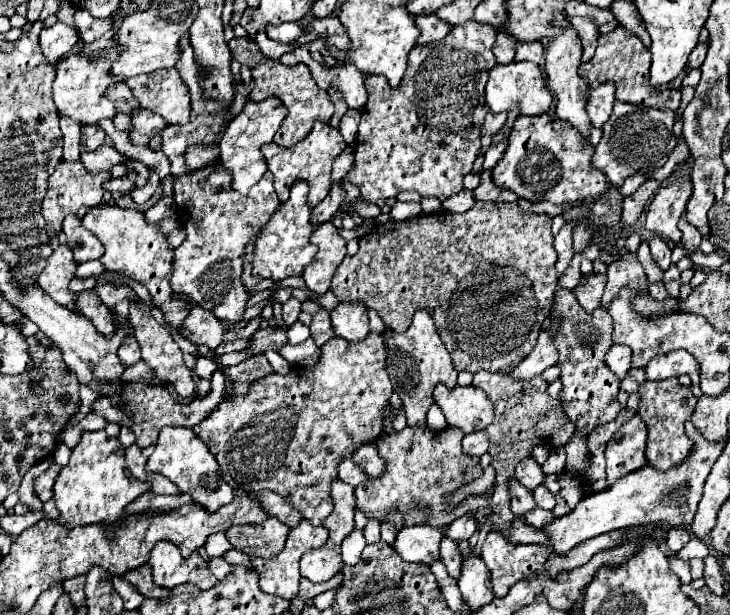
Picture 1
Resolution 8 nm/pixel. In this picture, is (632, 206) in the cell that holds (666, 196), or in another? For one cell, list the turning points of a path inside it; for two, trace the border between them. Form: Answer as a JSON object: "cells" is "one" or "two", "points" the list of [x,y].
{"cells":"two","points":[[646,210],[648,208],[648,204],[650,204],[652,198],[657,194],[657,191],[663,186],[663,184]]}

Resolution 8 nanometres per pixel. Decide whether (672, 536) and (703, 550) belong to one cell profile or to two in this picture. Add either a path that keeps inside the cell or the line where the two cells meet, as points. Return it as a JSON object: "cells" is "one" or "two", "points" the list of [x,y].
{"cells":"two","points":[[676,554],[679,551],[681,551],[681,549],[684,549],[687,546],[687,544],[692,538],[691,534]]}

